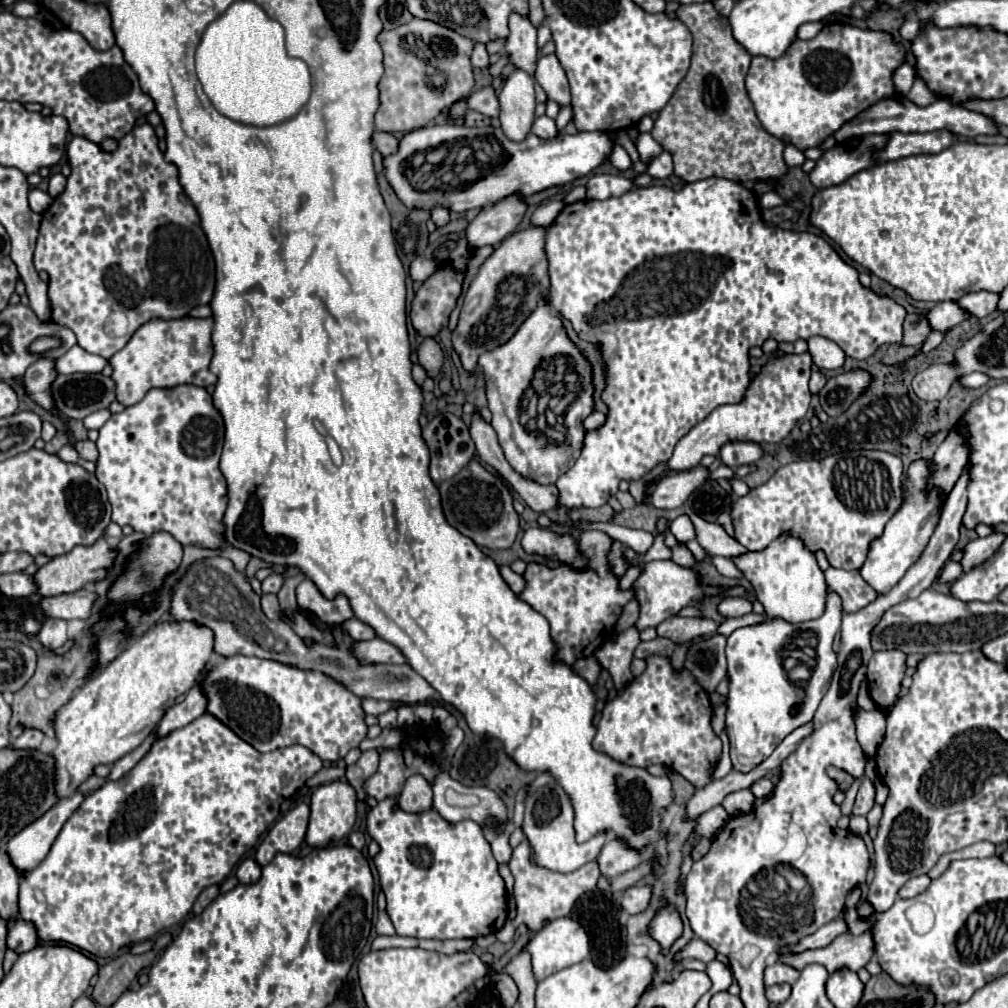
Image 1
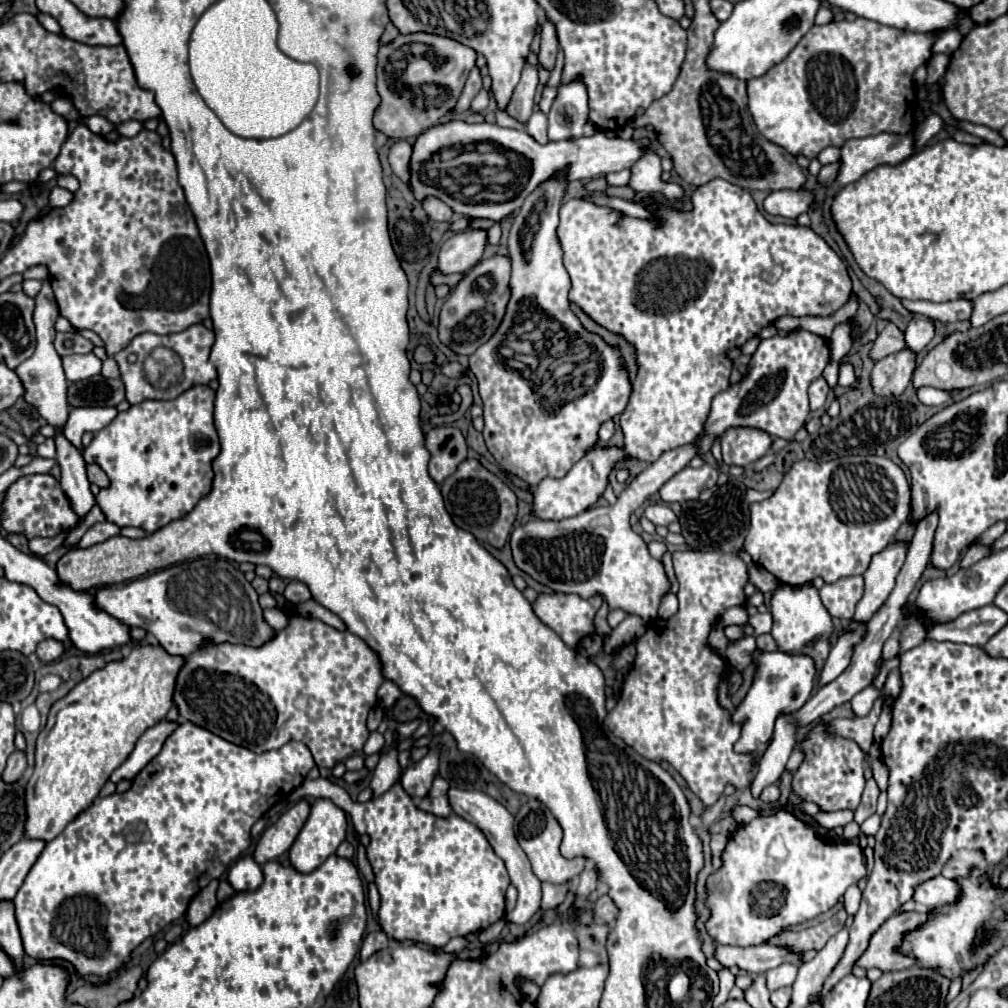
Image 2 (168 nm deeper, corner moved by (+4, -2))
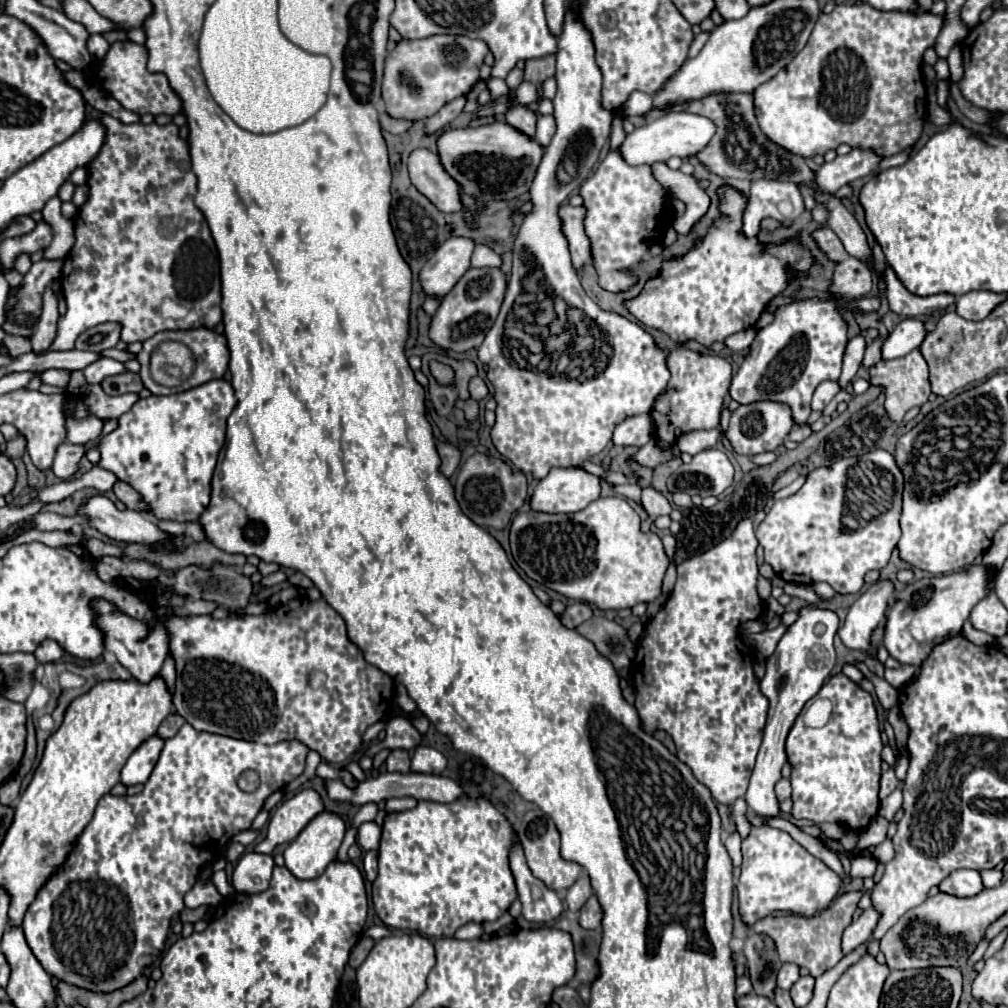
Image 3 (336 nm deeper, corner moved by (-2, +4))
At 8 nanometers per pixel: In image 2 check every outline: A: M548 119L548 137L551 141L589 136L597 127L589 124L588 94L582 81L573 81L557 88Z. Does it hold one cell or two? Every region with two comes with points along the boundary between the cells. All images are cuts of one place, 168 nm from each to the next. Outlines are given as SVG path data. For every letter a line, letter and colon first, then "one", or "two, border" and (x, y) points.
A: one

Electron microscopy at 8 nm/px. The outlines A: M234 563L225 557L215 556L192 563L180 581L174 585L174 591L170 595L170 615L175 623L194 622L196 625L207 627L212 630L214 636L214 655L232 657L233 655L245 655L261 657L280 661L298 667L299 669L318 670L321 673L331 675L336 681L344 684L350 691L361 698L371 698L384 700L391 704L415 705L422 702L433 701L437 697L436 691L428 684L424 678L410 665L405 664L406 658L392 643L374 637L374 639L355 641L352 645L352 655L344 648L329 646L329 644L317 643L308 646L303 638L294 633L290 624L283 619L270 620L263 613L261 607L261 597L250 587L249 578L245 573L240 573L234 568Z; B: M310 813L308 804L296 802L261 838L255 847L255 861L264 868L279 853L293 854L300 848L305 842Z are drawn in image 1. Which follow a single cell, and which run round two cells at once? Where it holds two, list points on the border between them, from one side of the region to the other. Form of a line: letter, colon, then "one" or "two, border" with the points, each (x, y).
A: two, border (352, 654), (362, 664), (404, 664)
B: one

